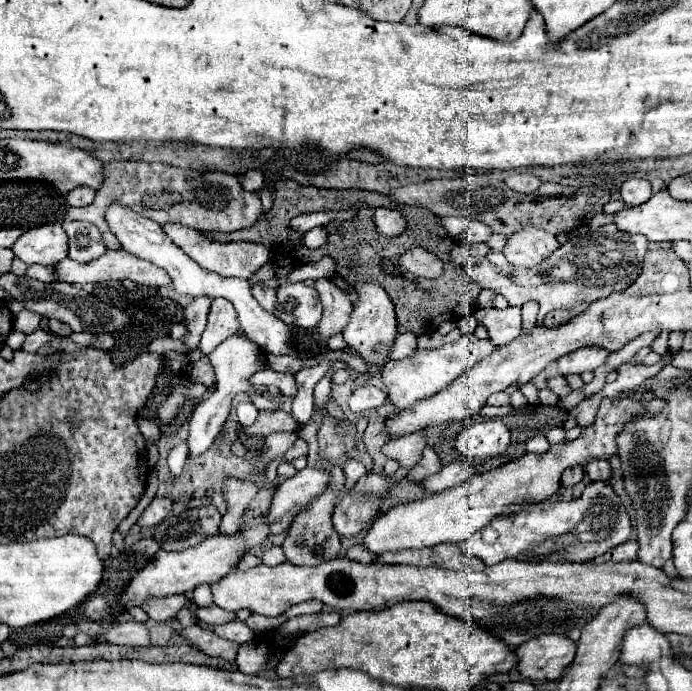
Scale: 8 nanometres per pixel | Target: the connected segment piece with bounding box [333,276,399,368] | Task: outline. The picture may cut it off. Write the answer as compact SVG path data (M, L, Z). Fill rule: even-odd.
M333 276L335 284L347 290L355 290L361 300L359 304L353 306L353 314L351 314L351 322L347 324L347 328L343 330L343 338L345 342L365 360L367 366L383 366L389 360L389 354L393 350L395 338L399 334L397 328L397 316L395 316L395 308L393 302L389 300L387 292L379 286L379 284L359 284L359 286L351 286L345 280L341 280L339 276Z

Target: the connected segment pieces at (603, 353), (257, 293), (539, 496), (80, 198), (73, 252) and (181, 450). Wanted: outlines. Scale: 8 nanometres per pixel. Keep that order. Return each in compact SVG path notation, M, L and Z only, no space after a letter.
M579 348L577 352L571 352L569 356L563 356L557 362L559 374L571 376L571 374L583 374L585 370L595 370L605 362L607 354L609 352L603 348Z
M255 284L251 290L253 290L253 296L263 310L275 312L275 300L277 300L275 288L267 288L265 284Z
M603 398L595 422L583 428L581 436L575 440L565 440L561 444L551 444L545 454L523 454L517 460L511 460L495 470L475 474L471 480L463 482L457 488L435 492L413 504L401 504L389 512L377 516L369 532L363 536L363 546L381 556L383 552L395 552L405 548L425 548L441 542L463 542L467 536L483 530L497 516L509 516L515 508L535 506L547 502L557 490L561 474L571 466L585 466L591 458L611 460L617 456L617 436L631 422L631 416L639 410L639 400L623 398L619 402Z
M77 186L67 194L67 204L69 206L89 206L95 198L95 190L91 186Z
M65 220L63 230L69 236L69 256L73 260L91 262L93 258L99 258L103 252L107 252L107 246L103 244L103 236L99 228L87 222Z
M186 442L181 443L170 450L167 458L167 465L174 478L177 478L181 474L187 460L187 454L188 446Z

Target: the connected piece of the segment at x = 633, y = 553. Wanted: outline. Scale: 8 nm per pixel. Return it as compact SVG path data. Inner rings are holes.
M627 540L625 544L619 544L617 548L613 548L611 552L595 558L597 562L605 562L605 560L615 560L615 562L621 562L621 560L635 560L637 558L637 548L639 544L635 540Z

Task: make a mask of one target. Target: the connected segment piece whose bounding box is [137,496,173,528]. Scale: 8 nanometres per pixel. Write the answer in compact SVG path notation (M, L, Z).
M155 496L153 502L145 508L145 512L141 514L141 518L137 520L139 526L157 526L165 520L165 516L171 512L171 506L173 506L173 500L167 498L167 496Z

